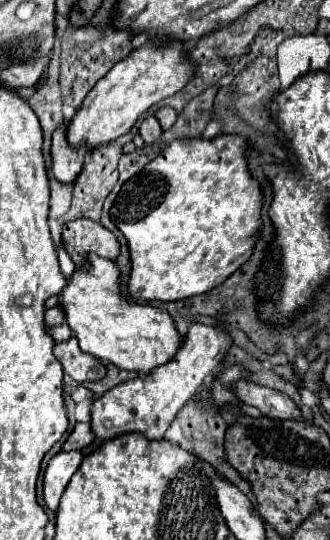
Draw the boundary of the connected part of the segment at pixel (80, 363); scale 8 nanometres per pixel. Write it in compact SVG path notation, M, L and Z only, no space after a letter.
M70 338L68 342L58 342L54 346L54 356L62 364L64 372L80 384L98 382L106 376L106 366L98 358L82 352L76 338Z

